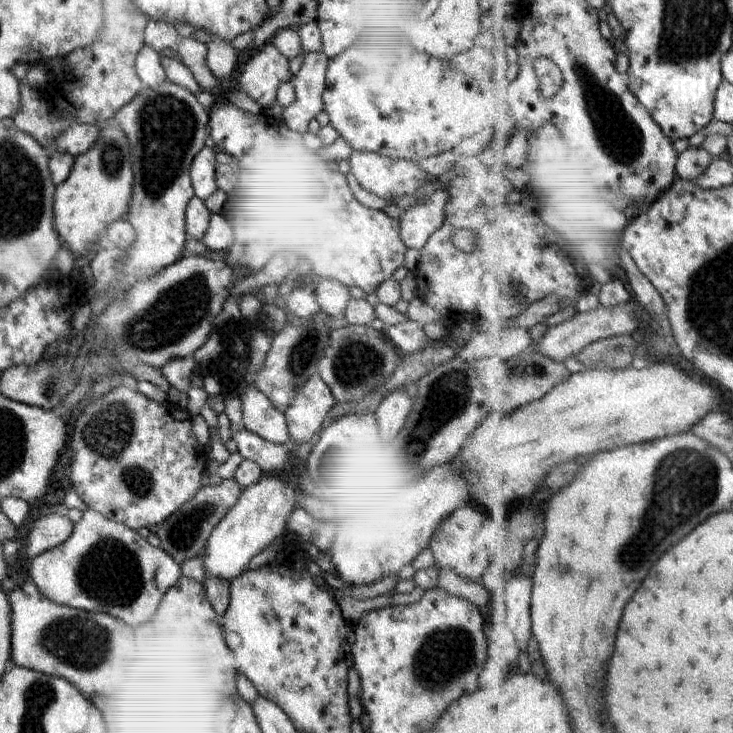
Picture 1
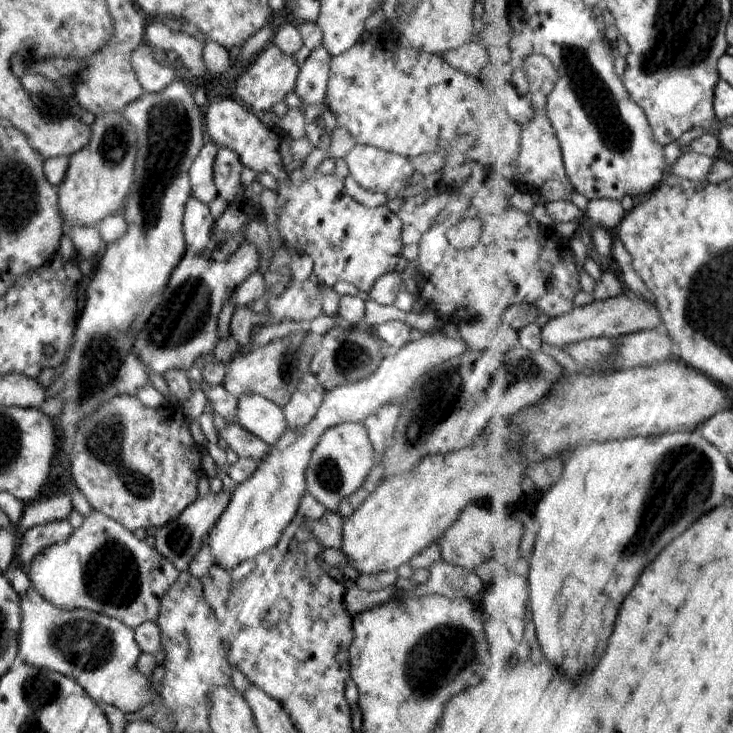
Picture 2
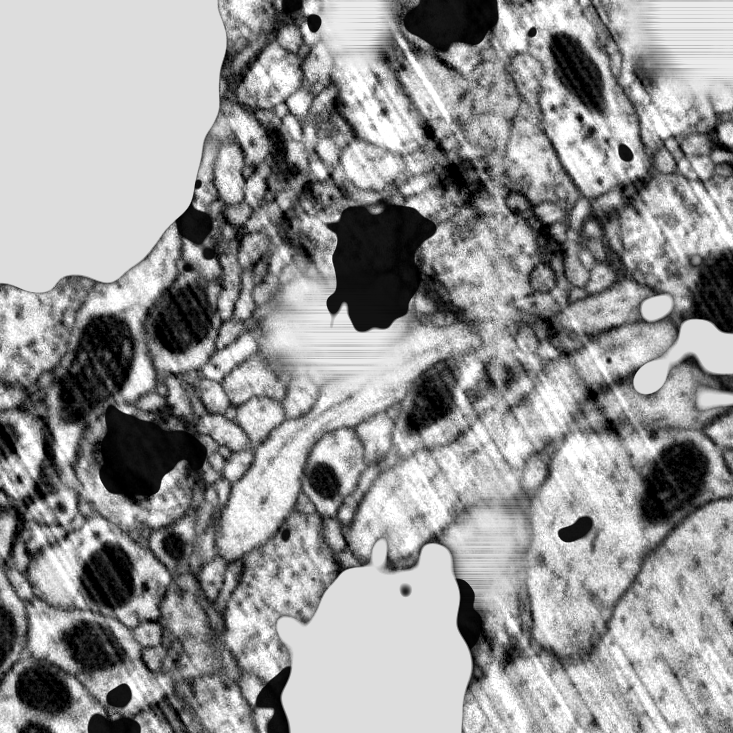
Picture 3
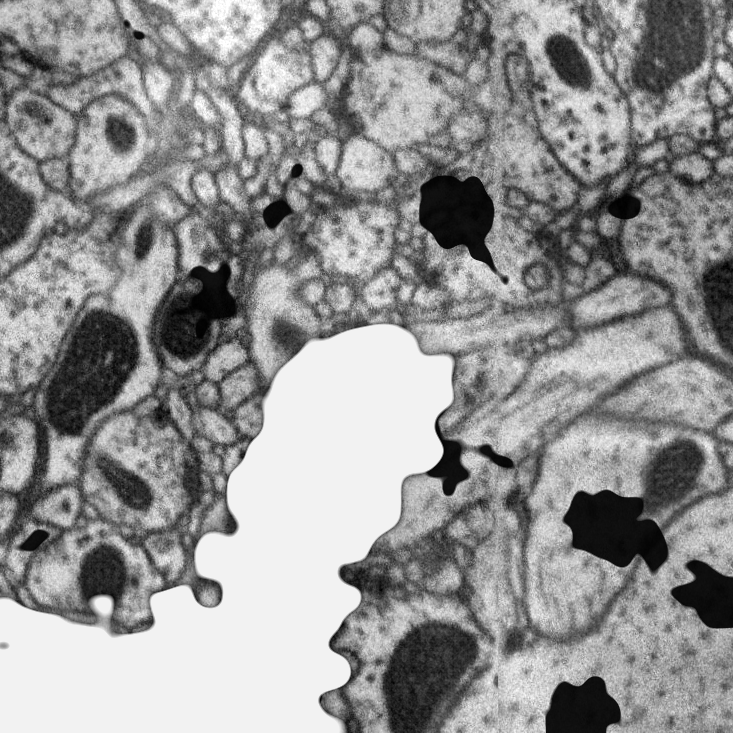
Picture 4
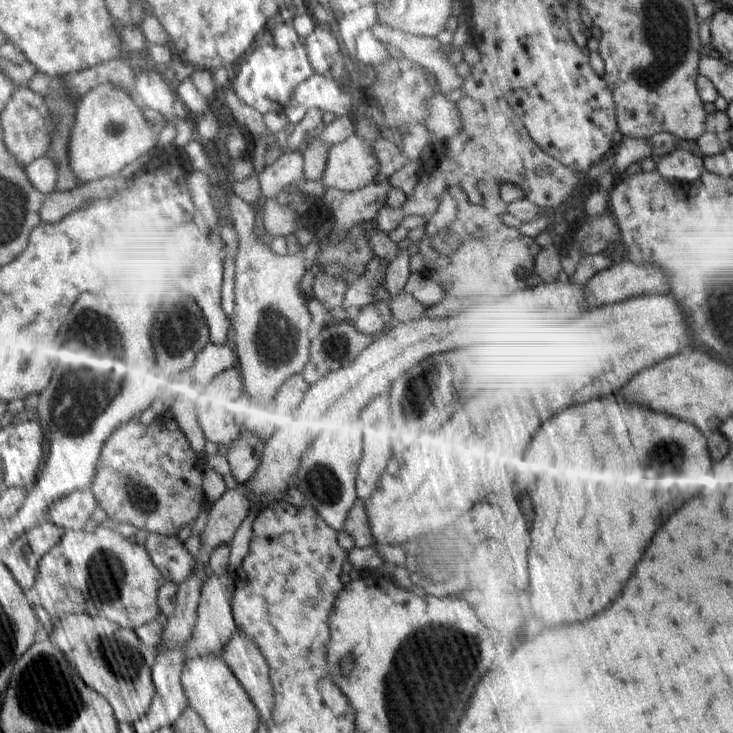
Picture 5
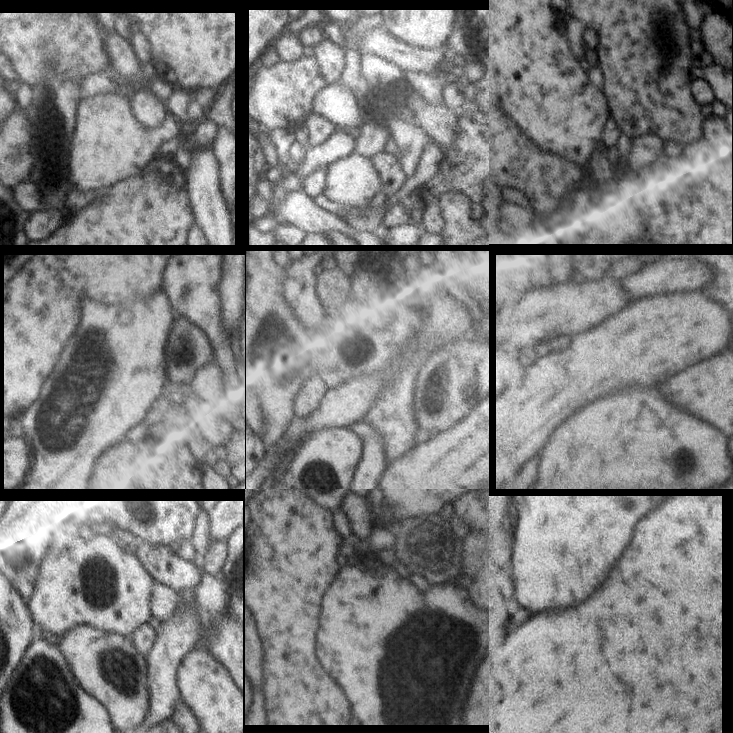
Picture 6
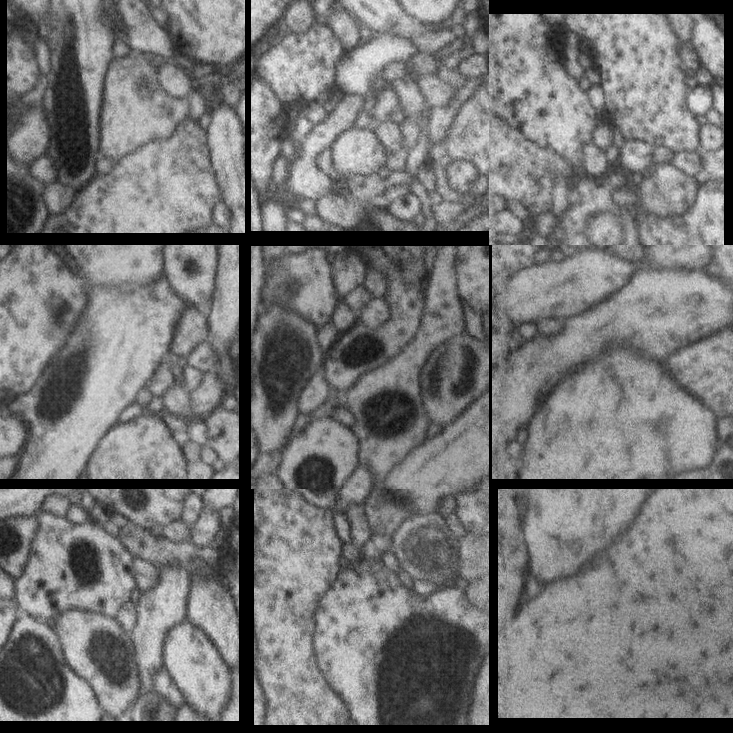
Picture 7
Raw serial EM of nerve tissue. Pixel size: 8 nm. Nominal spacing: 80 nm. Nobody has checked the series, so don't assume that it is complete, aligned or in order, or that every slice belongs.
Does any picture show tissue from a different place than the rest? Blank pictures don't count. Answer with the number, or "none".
none

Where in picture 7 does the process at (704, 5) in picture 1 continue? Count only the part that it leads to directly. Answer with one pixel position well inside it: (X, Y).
(635, 48)

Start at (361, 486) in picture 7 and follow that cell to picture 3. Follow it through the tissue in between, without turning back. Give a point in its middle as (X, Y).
(377, 433)

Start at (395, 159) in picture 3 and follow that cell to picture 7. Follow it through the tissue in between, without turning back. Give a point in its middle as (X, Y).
(360, 151)

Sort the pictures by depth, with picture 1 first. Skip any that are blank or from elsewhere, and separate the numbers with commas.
1, 2, 3, 4, 5, 6, 7

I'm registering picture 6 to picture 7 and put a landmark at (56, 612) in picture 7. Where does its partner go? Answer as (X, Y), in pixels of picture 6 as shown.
(67, 633)

